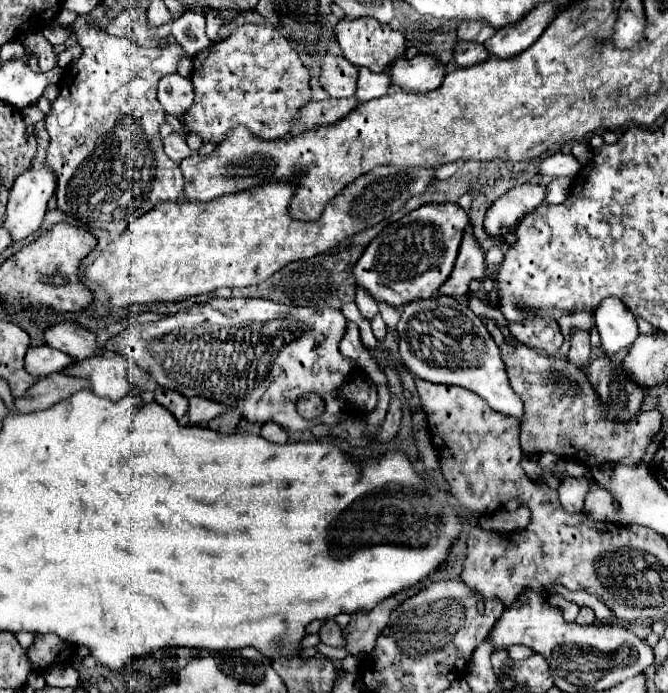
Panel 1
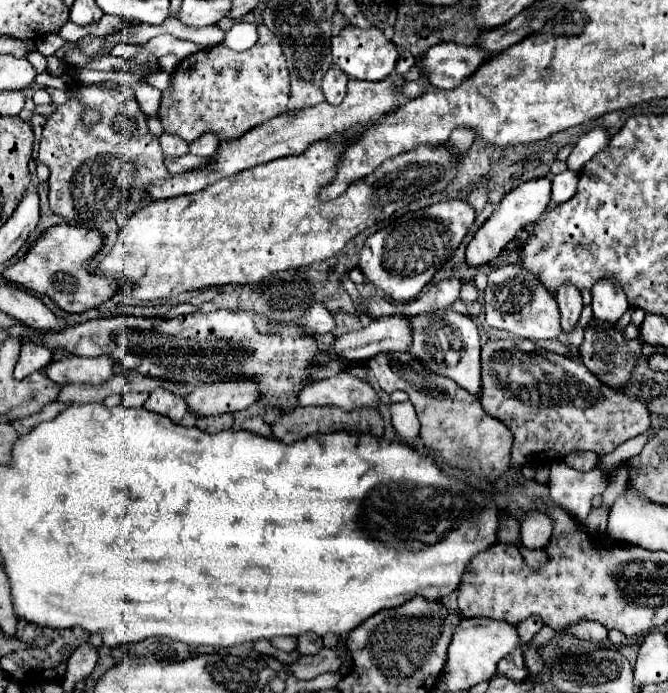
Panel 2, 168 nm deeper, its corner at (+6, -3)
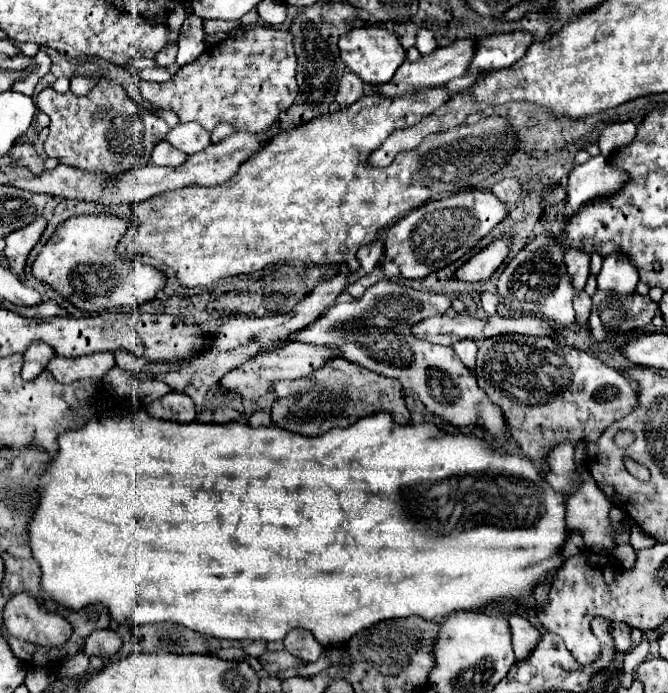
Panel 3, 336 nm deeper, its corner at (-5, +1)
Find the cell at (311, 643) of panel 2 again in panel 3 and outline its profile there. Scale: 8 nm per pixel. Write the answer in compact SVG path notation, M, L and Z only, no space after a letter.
M292 630L284 638L284 648L302 662L314 662L324 652L324 646L318 644L308 630Z

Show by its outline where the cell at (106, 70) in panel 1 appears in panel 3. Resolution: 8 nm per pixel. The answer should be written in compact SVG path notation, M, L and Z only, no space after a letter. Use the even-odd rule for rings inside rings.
M100 78L86 96L56 94L52 88L44 88L36 98L36 106L50 116L50 134L44 142L46 156L90 172L122 174L136 166L150 164L152 148L162 142L168 132L168 124L162 118L134 104L122 86L108 78ZM98 108L106 108L102 120L94 120Z

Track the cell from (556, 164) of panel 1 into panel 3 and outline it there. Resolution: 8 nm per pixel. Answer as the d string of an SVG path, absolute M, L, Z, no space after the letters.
M632 120L628 122L614 122L610 126L604 128L598 146L602 150L602 154L612 154L622 146L628 146L628 142L632 142L636 136L636 124Z

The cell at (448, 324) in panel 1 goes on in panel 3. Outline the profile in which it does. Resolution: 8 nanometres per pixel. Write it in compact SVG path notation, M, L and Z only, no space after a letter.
M460 340L452 346L458 354L458 358L464 362L466 368L474 368L476 366L476 352L478 352L478 346L474 340Z

